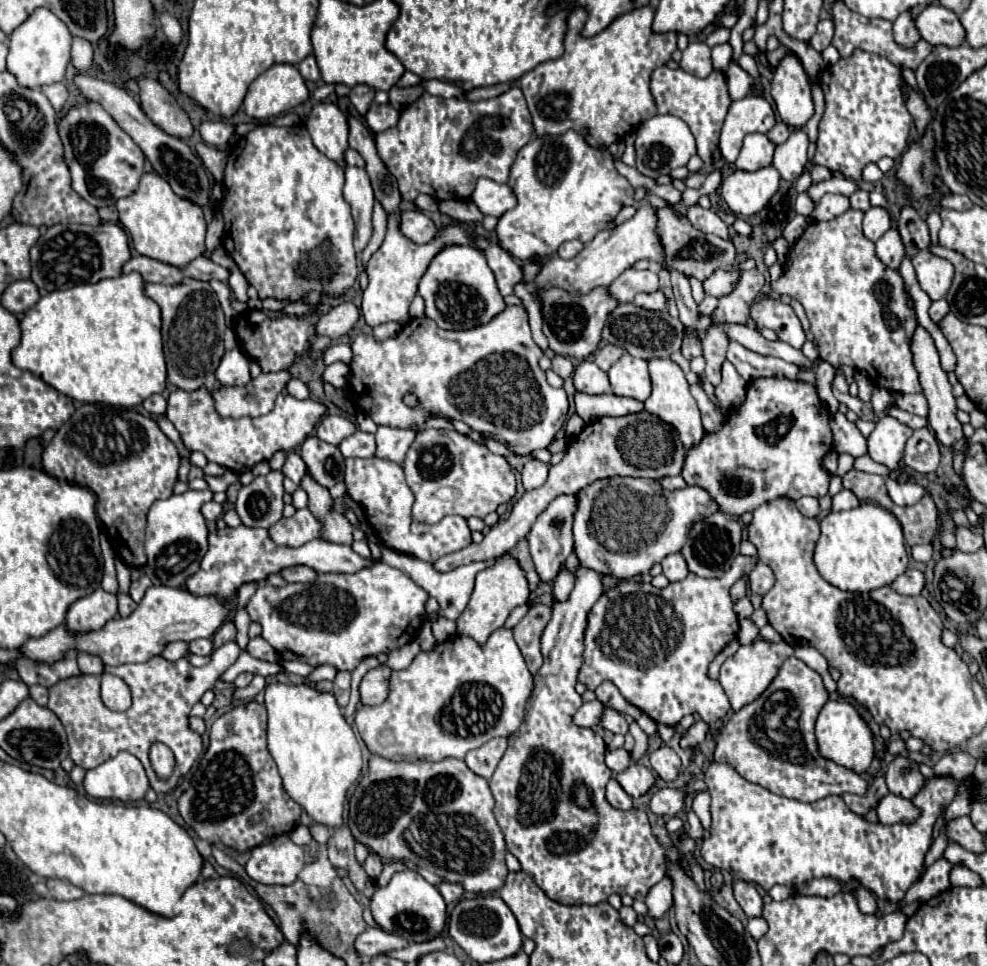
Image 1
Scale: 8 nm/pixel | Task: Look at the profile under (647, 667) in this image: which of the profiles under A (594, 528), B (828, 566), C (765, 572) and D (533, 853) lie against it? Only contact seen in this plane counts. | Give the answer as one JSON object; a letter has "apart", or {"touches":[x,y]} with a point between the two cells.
{"A":{"touches":[627,578]},"B":"apart","C":{"touches":[752,569]},"D":{"touches":[584,632]}}

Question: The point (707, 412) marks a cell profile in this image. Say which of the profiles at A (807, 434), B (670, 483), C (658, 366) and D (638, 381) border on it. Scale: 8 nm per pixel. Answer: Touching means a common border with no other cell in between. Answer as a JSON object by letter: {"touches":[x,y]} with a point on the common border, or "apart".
{"A":{"touches":[719,429]},"B":"apart","C":{"touches":[698,409]},"D":"apart"}

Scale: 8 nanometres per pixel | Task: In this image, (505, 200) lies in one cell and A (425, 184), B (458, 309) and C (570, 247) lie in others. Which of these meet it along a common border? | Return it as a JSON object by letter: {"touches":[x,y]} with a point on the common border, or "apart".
{"A":{"touches":[487,178]},"B":"apart","C":"apart"}

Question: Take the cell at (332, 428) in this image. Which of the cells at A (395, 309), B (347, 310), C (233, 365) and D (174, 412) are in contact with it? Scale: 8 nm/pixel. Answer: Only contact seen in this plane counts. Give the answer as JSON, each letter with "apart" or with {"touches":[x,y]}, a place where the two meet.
{"A":"apart","B":"apart","C":"apart","D":{"touches":[319,421]}}

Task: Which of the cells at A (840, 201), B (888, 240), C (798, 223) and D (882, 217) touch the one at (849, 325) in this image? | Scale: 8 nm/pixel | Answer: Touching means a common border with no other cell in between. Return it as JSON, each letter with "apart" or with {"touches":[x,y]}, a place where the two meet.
{"A":{"touches":[832,218]},"B":{"touches":[880,260]},"C":{"touches":[801,234]},"D":{"touches":[862,230]}}

